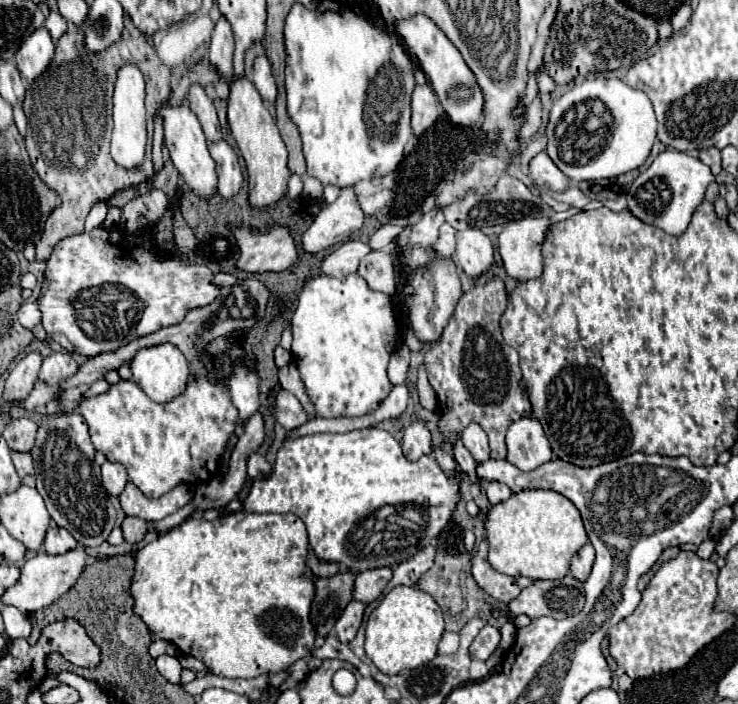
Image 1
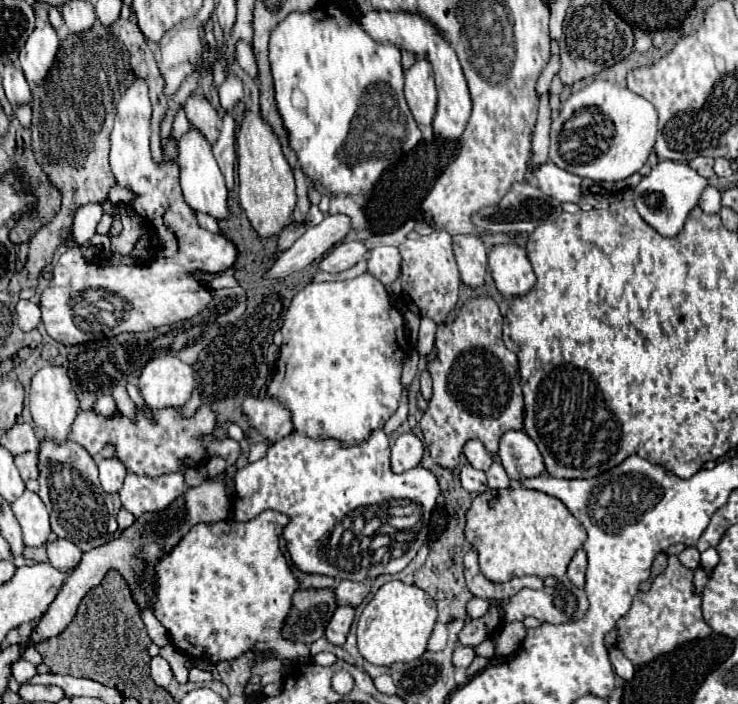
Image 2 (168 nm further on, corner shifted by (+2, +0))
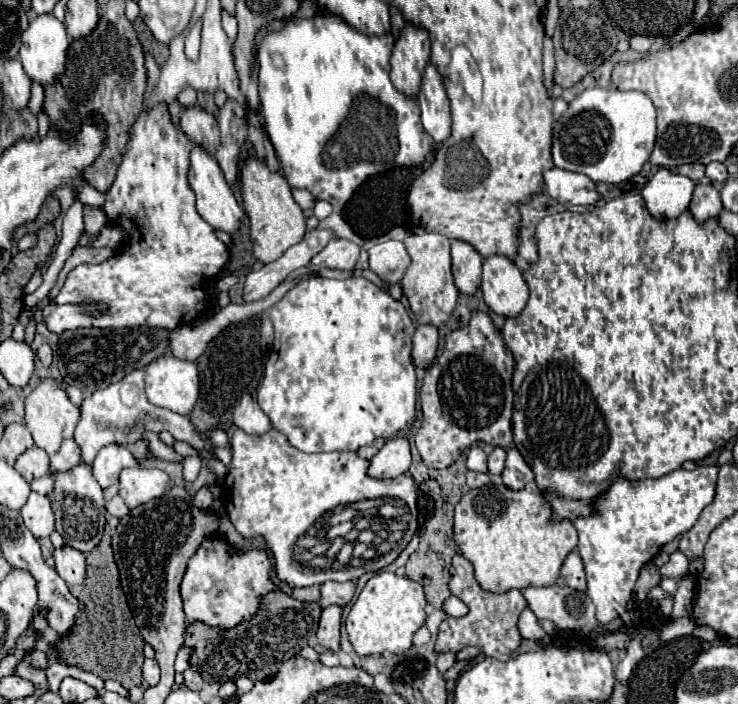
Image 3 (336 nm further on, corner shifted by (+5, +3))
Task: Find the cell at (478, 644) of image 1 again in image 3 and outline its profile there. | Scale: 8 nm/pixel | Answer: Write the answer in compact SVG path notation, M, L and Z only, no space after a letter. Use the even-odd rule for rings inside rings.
M444 652L444 654L438 654L436 666L440 672L446 672L448 668L454 666L454 662L456 662L456 652Z

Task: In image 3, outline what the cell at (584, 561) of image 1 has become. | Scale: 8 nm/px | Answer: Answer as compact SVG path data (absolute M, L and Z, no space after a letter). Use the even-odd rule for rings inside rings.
M570 552L568 558L562 564L562 578L564 582L574 588L574 590L584 590L586 588L586 576L584 576L584 564L578 552Z

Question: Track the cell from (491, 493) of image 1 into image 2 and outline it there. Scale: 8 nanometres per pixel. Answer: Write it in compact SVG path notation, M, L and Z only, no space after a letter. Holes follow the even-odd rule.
M493 463L489 469L487 469L487 481L489 481L489 487L491 489L505 489L511 485L511 479L507 477L505 469L501 463Z

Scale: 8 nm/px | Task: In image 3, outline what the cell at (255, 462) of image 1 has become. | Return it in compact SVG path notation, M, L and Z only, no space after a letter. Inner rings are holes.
M134 370L124 380L110 384L104 390L96 390L92 396L88 396L84 400L80 414L82 416L76 426L74 440L82 448L82 462L86 462L86 464L92 464L94 456L98 454L98 450L102 446L112 444L112 442L134 444L142 436L144 430L152 430L152 432L168 430L174 436L174 440L186 442L188 446L192 446L196 450L200 450L208 444L208 440L194 428L190 416L182 416L182 414L158 408L148 402L146 394L144 394L144 372L142 370Z

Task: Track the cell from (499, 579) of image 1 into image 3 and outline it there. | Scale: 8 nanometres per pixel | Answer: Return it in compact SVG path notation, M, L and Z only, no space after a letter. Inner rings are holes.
M456 554L452 558L450 590L470 608L470 612L468 616L446 618L442 622L438 640L436 640L436 652L458 652L464 646L480 646L484 656L492 656L496 660L508 660L510 658L508 652L516 650L522 640L522 636L518 634L516 622L518 622L520 612L526 608L526 600L520 594L520 590L508 590L504 594L486 592L474 576L474 566L462 554Z

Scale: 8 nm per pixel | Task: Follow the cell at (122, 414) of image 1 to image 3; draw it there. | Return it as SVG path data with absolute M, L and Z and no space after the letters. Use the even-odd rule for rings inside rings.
M66 438L60 446L60 450L50 456L50 472L56 470L70 470L82 460L82 454L78 452L78 444L74 444L74 438Z

